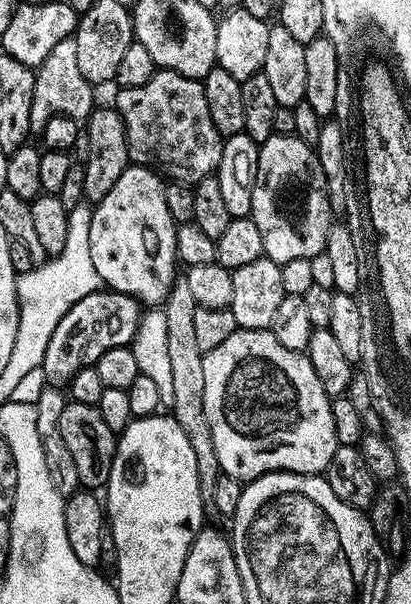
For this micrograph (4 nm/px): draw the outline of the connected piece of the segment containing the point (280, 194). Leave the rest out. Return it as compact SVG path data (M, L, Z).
M275 134L259 145L250 217L260 228L265 257L281 264L297 258L312 259L323 253L332 225L330 209L330 194L313 145L288 134Z

